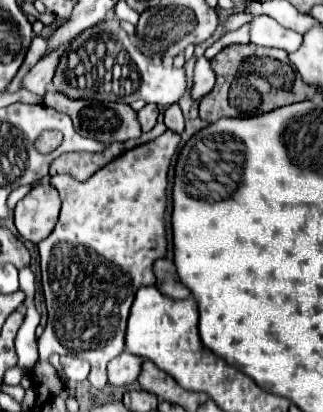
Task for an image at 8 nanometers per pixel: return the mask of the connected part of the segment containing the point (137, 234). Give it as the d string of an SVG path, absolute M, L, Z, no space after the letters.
M167 130L159 138L123 152L83 182L75 180L71 174L51 176L51 184L61 194L63 208L55 230L37 244L43 276L41 284L49 312L47 326L39 338L39 358L47 360L53 352L67 354L67 348L71 346L71 352L75 356L91 364L91 386L107 386L107 364L125 350L125 326L135 292L141 286L155 284L153 262L157 258L163 258L167 252L163 222L167 170L179 140L179 134Z

